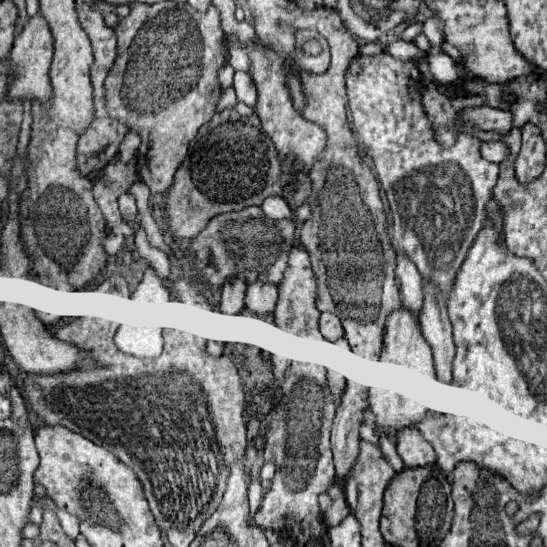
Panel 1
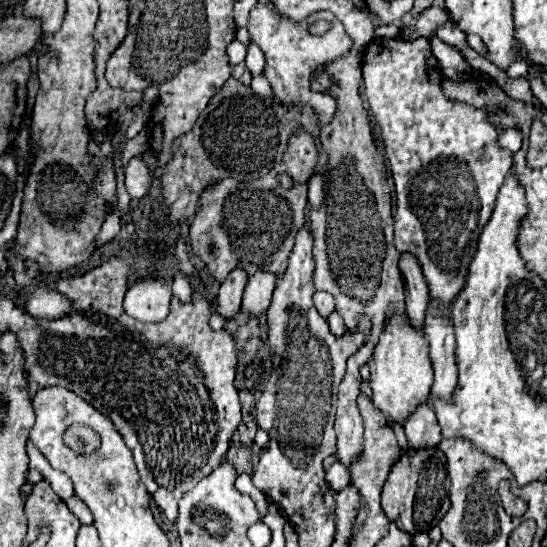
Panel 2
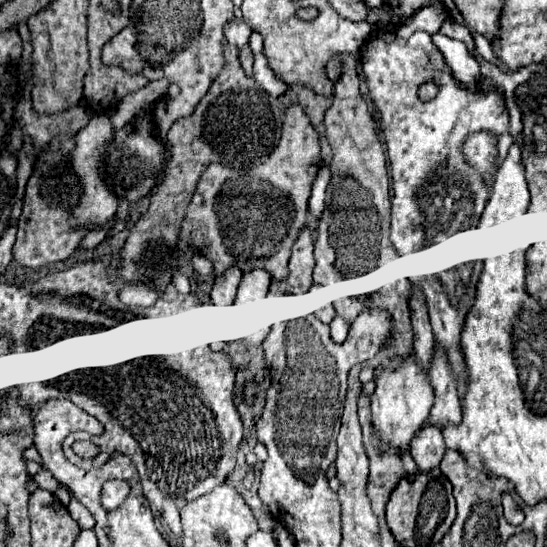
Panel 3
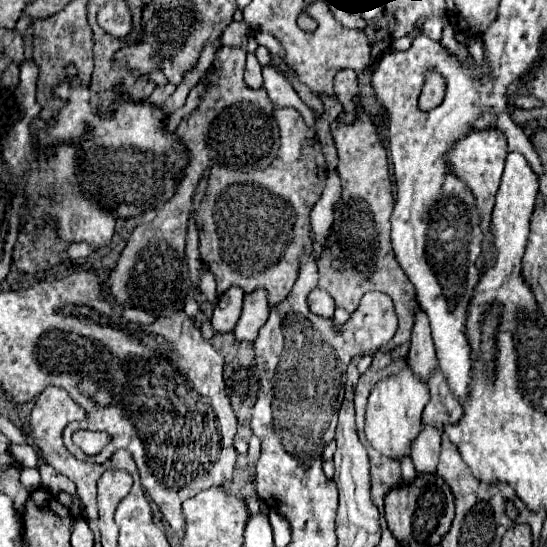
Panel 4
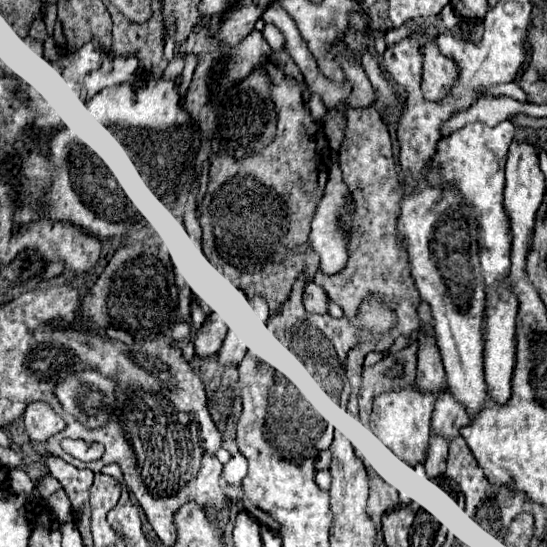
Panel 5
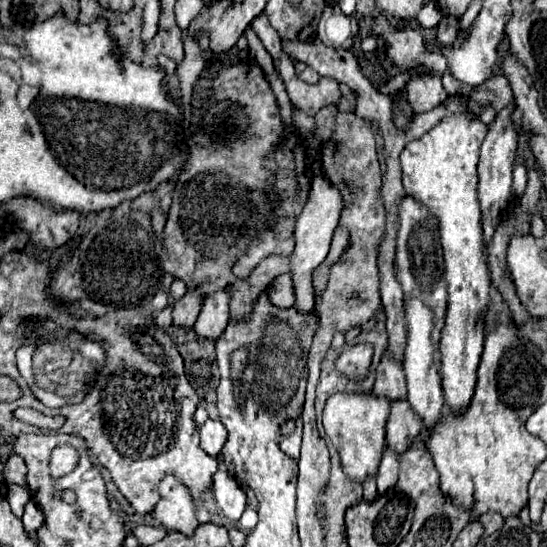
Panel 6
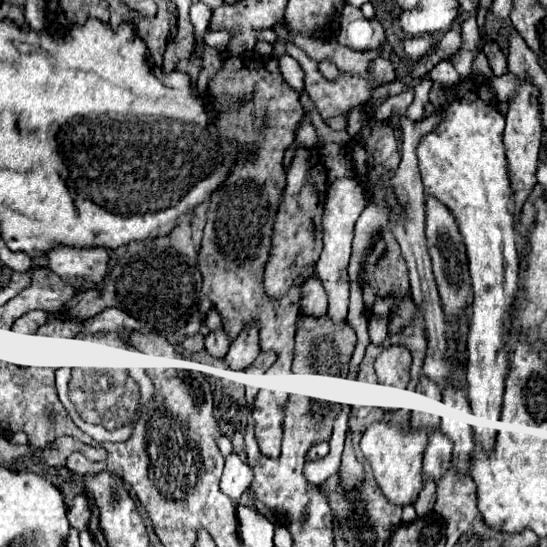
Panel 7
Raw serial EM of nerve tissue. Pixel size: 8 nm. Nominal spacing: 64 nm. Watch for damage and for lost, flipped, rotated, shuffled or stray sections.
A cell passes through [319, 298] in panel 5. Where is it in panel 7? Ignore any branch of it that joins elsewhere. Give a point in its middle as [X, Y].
[314, 301]

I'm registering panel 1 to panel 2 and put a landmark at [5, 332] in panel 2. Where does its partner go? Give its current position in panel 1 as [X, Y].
[0, 381]

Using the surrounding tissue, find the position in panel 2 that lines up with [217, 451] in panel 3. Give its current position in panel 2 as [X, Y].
[214, 441]

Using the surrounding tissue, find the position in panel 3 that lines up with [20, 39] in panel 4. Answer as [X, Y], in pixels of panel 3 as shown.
[16, 24]

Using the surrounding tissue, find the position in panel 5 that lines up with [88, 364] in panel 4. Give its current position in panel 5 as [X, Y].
[74, 376]

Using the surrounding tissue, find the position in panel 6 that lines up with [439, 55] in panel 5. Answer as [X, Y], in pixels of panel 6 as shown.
[419, 57]

